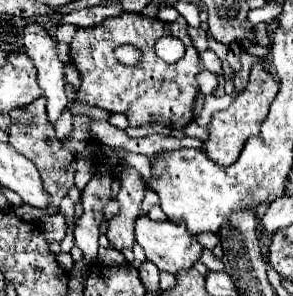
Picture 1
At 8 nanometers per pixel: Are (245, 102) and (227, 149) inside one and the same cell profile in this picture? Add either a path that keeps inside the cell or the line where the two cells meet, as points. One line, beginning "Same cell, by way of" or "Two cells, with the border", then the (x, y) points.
Same cell, by way of (240, 125)

